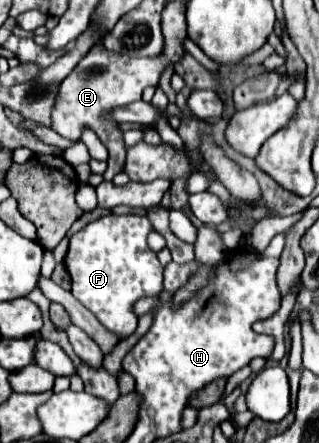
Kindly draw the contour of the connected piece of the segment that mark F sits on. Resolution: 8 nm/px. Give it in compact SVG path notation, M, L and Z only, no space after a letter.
M142 215L100 217L72 235L64 259L66 271L72 277L72 295L120 339L126 339L136 331L138 317L132 311L132 303L140 297L158 295L162 291L164 267L146 243L152 229L152 223Z

